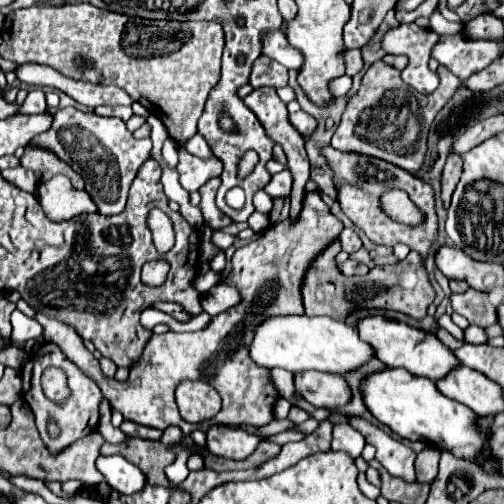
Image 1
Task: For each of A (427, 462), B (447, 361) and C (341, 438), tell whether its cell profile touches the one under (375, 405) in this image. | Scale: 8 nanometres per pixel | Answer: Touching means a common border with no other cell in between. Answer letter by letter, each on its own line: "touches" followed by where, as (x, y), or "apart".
A: touches (436, 446)
B: touches (411, 373)
C: apart

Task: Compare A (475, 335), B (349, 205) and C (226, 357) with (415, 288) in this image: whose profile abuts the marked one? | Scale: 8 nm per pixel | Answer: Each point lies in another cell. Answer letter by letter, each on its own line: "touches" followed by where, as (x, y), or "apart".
A: apart
B: touches (417, 252)
C: touches (304, 272)

